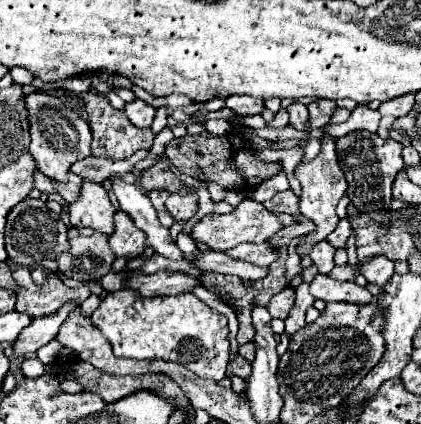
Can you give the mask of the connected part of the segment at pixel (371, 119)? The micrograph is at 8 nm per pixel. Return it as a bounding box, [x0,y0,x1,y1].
[303,106,381,139]

